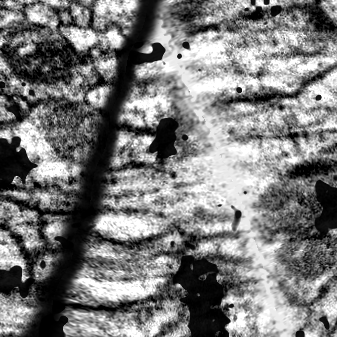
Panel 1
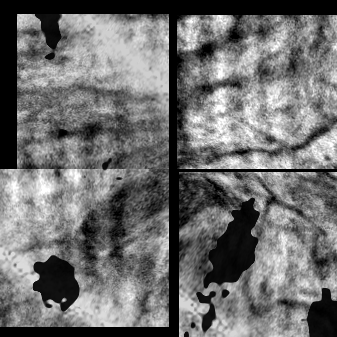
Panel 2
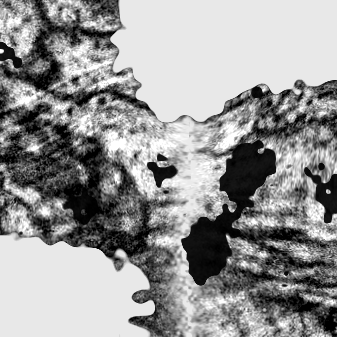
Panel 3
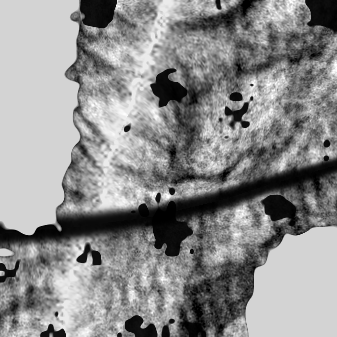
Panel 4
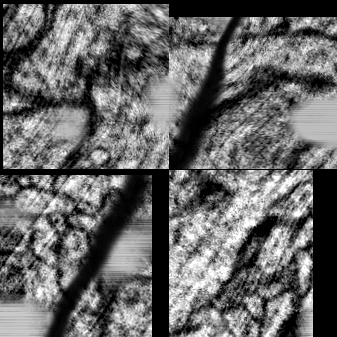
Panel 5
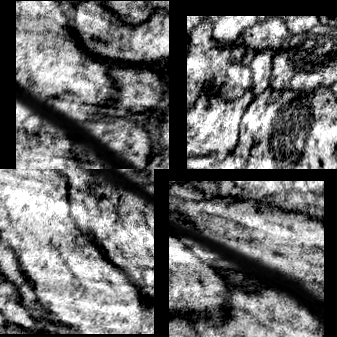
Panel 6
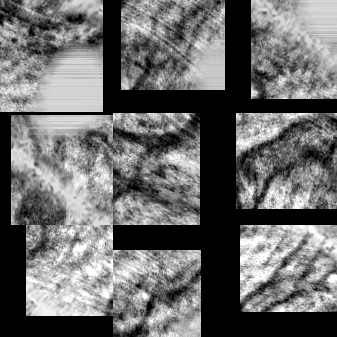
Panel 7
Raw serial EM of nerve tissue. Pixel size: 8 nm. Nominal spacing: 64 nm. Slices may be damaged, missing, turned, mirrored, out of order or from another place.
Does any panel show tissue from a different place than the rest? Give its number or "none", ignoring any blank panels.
none

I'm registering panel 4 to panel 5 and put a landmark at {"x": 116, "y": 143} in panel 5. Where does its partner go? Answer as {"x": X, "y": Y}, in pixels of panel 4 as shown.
{"x": 313, "y": 98}

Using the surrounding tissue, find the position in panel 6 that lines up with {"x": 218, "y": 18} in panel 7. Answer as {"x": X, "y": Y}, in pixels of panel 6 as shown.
{"x": 99, "y": 262}

